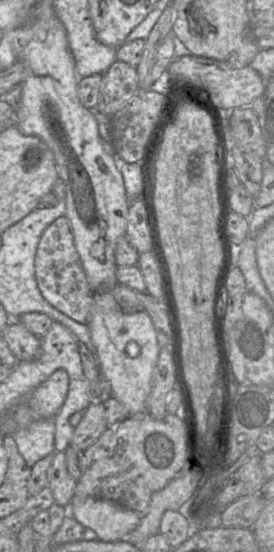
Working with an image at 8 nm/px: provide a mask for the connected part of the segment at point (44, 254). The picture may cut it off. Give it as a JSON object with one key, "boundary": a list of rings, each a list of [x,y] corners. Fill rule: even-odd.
{"boundary":[[[65,215],[57,218],[43,232],[38,244],[34,267],[37,285],[43,297],[68,317],[88,325],[93,292],[74,244],[69,220]]]}

